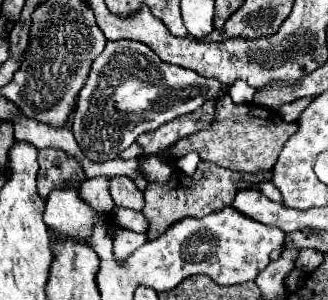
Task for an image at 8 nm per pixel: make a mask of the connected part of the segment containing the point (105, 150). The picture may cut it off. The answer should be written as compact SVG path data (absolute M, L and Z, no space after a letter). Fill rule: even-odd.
M108 41L102 55L94 59L88 81L82 87L72 119L72 133L94 163L116 159L138 135L192 113L220 91L218 81L204 79L190 69L164 65L156 53L138 41Z

